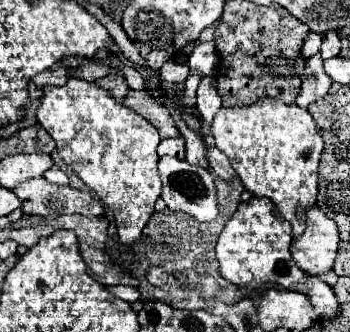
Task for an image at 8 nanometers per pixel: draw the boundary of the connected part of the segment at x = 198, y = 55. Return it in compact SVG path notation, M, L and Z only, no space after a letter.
M220 20L210 24L208 28L204 28L196 40L196 46L192 48L190 56L188 56L188 66L192 70L200 70L202 76L212 74L218 68L218 54L216 54L216 28L218 28Z

